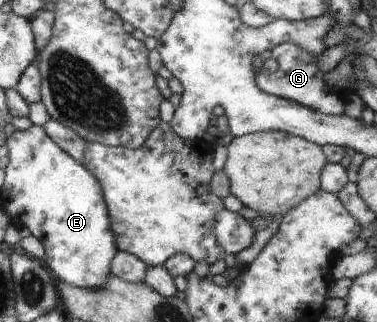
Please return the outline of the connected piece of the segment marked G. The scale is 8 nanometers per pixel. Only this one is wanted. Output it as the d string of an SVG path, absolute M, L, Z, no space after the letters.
M285 42L272 49L272 58L277 60L277 70L273 75L263 75L263 72L254 75L256 84L265 93L295 101L295 103L325 115L340 116L344 114L345 99L339 99L339 105L337 105L337 97L327 89L327 85L323 81L325 73L317 66L318 57L296 43Z

